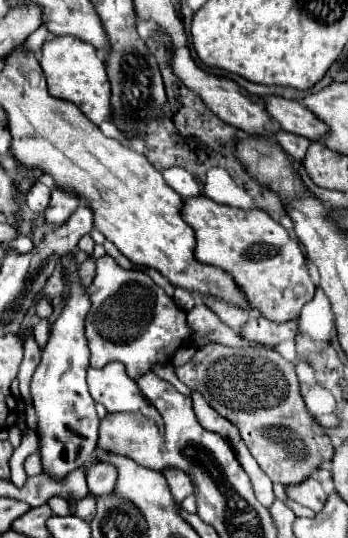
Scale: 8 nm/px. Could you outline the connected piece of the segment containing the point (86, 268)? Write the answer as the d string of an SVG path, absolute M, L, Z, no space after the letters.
M94 259L84 261L84 263L80 265L80 277L82 277L82 283L84 283L86 287L92 283L94 275L96 275L96 263L94 263Z

